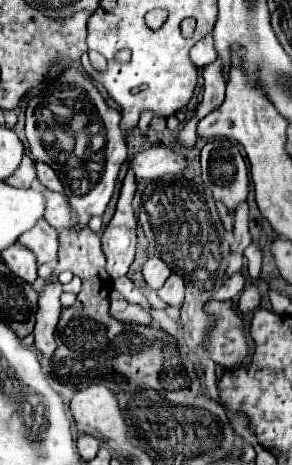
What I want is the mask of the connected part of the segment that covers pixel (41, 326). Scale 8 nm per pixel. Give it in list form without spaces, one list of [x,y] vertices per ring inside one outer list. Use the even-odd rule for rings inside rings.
[[[60,282],[44,284],[42,294],[40,294],[40,308],[36,312],[36,328],[34,328],[36,340],[34,340],[34,346],[46,358],[52,358],[54,352],[56,352],[54,332],[56,332],[58,316],[60,316],[60,310],[62,310],[60,294],[62,294],[62,284]]]

